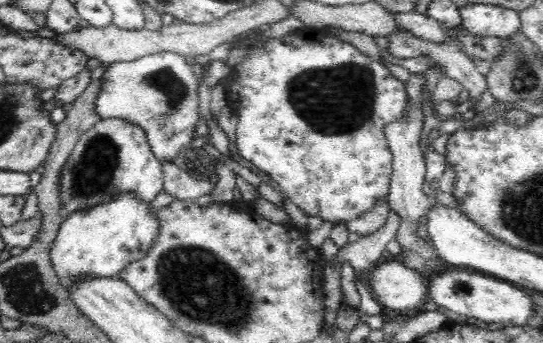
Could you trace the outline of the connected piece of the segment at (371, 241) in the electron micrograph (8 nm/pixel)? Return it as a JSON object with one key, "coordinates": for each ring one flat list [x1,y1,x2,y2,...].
{"coordinates":[[390,209,389,218,383,227,375,233,363,236,356,242,349,242,339,249,336,257,337,270,341,270,341,263,348,261,359,273,373,271,381,262,387,243,396,239,396,231,400,226,399,214]]}

